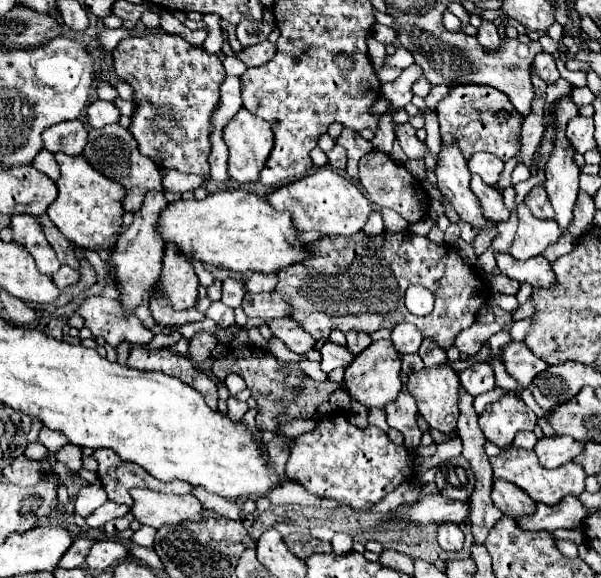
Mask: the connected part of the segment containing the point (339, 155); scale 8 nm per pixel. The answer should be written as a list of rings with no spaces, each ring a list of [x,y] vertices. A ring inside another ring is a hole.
[[[335,145],[333,149],[329,149],[329,151],[327,151],[327,157],[329,157],[329,165],[331,165],[333,169],[339,169],[339,171],[345,169],[347,151],[345,151],[341,145]]]

